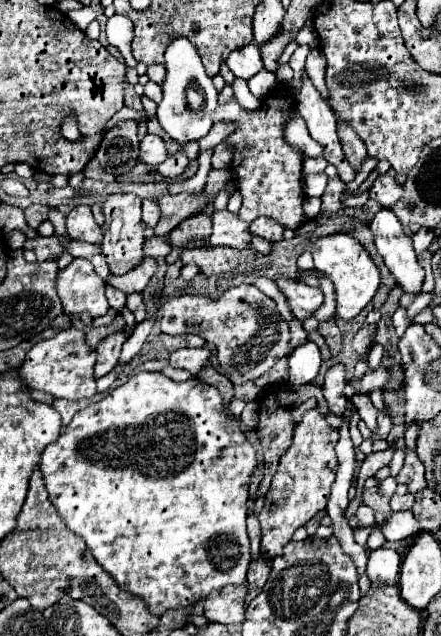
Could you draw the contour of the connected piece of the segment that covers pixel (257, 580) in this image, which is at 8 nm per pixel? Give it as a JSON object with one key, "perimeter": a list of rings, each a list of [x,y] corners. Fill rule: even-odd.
{"perimeter":[[[260,553],[260,557],[252,559],[248,567],[248,595],[246,595],[248,601],[262,591],[264,583],[268,581],[268,575],[270,575],[270,561],[264,557],[264,553]]]}

